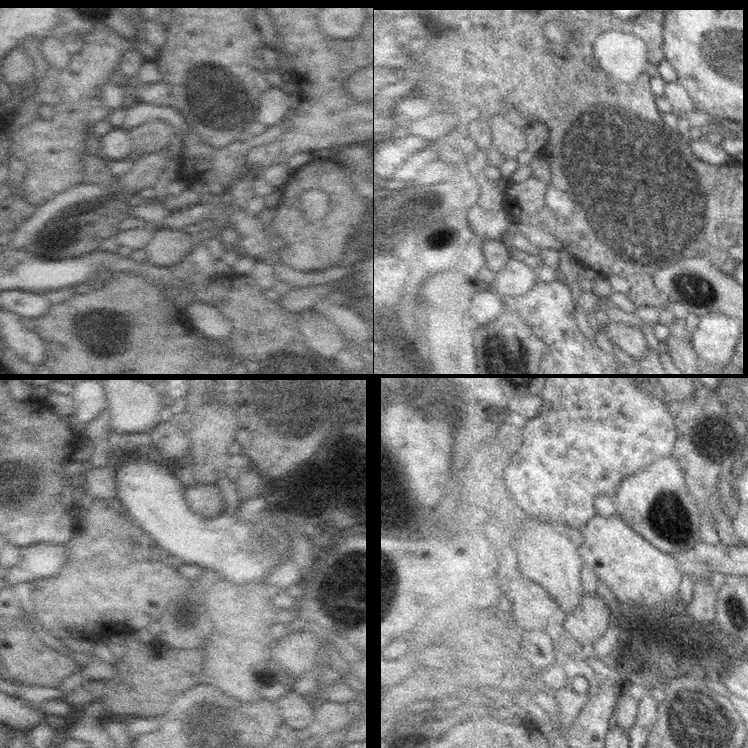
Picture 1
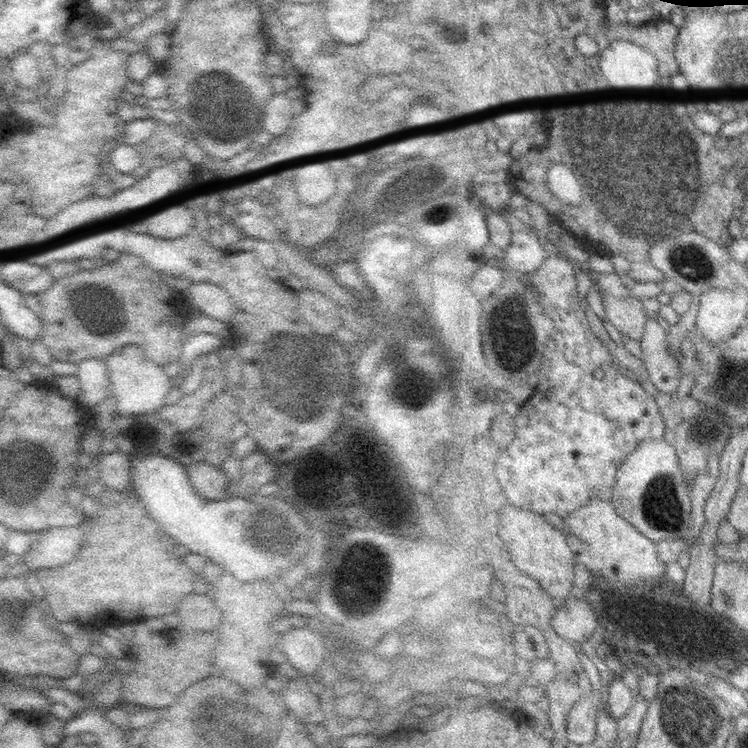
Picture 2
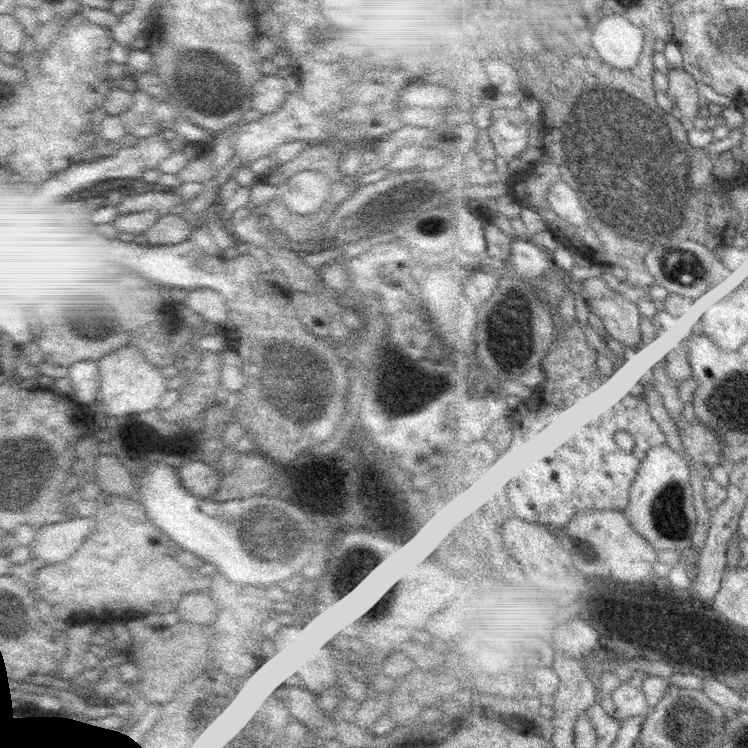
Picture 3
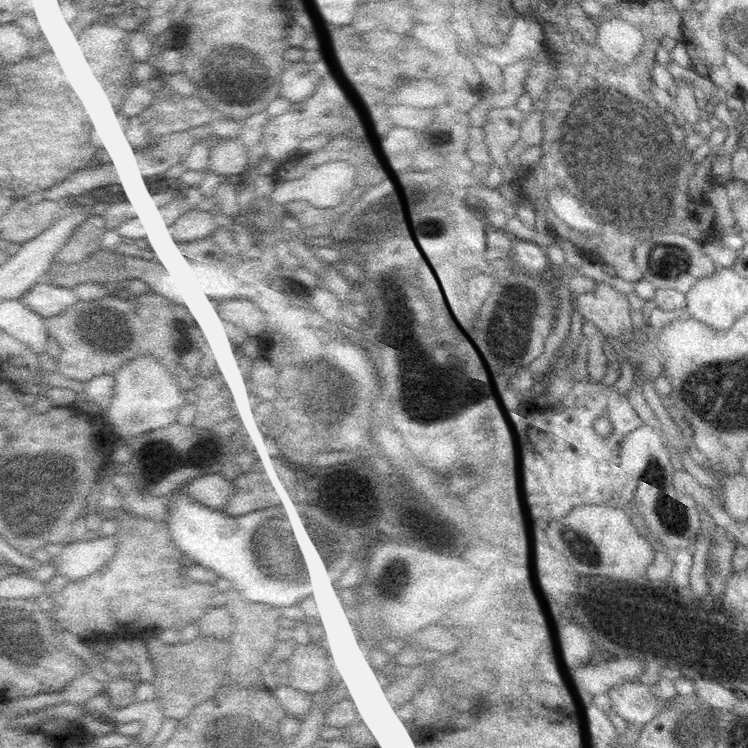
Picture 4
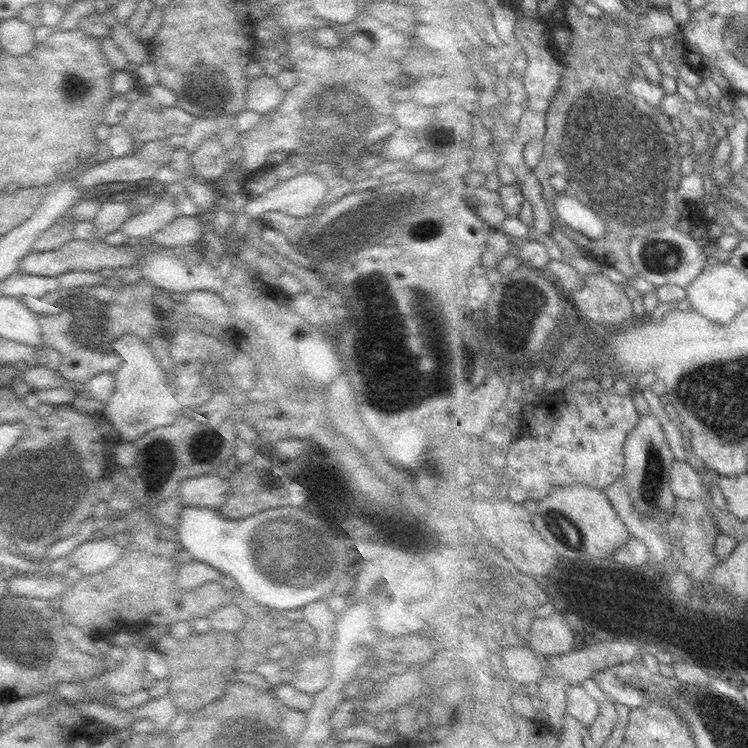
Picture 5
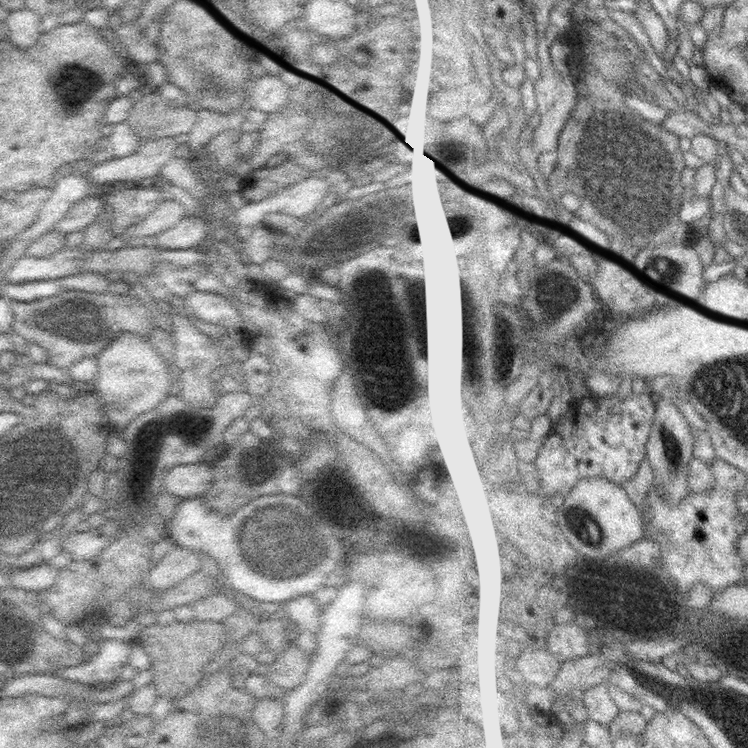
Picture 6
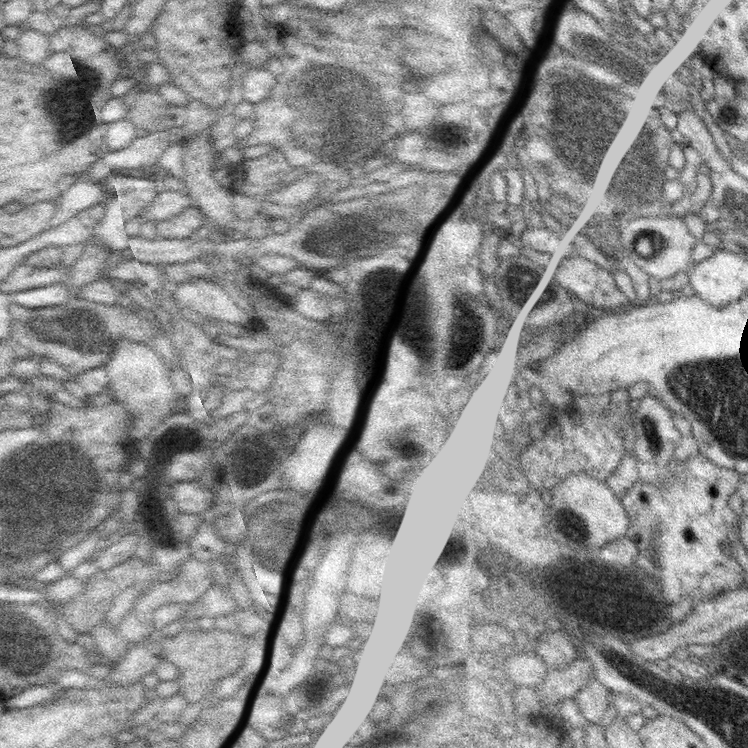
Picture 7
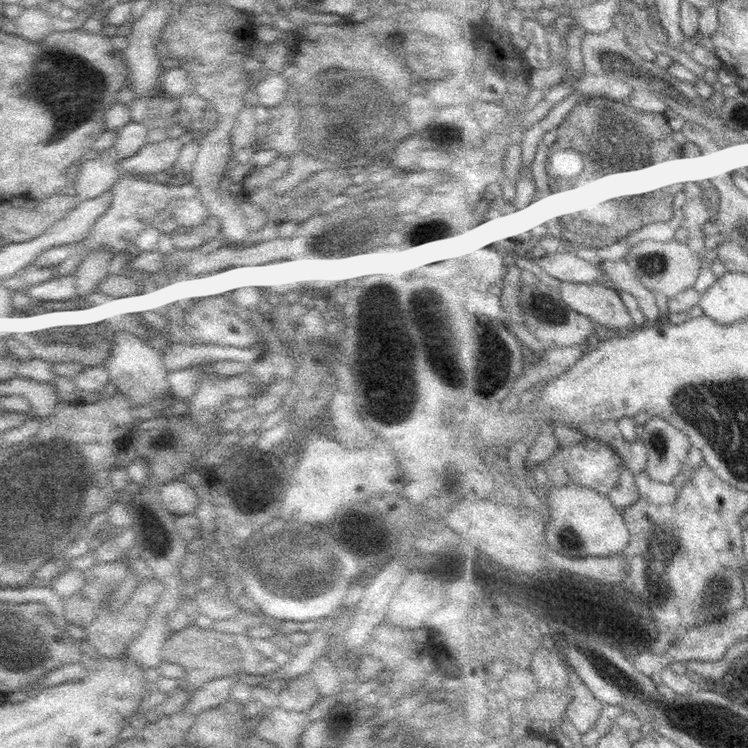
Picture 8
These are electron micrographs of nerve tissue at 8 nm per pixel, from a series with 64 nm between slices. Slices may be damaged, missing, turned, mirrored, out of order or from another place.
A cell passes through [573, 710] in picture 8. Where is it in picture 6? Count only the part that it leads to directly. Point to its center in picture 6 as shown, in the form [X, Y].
[600, 707]

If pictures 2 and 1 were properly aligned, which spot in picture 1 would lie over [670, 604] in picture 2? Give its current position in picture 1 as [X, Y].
[678, 613]

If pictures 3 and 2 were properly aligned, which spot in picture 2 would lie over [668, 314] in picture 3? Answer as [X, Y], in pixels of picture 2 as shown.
[670, 307]

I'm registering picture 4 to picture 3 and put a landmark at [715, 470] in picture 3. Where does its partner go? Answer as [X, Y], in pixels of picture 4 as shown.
[697, 455]

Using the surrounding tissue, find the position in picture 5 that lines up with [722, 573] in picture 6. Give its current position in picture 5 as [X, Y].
[701, 572]

